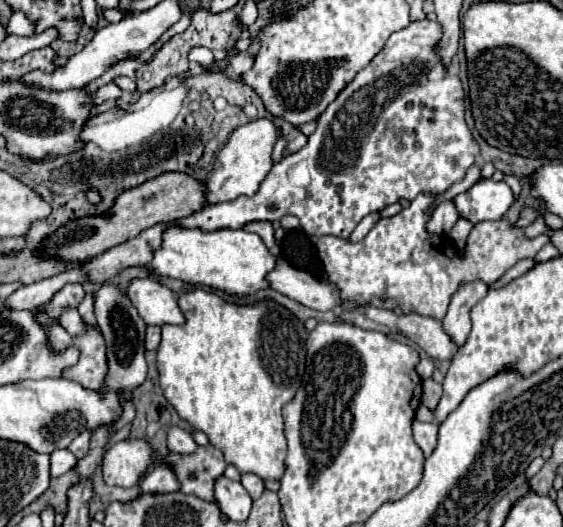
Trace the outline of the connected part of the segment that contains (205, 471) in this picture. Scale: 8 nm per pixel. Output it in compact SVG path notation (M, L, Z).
M212 445L198 447L198 453L192 453L190 457L168 453L164 461L174 465L178 479L182 481L182 493L192 493L204 501L214 501L212 485L226 469L226 461L220 449Z

